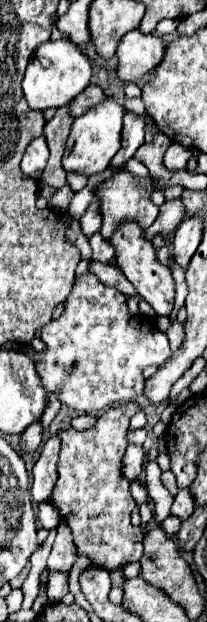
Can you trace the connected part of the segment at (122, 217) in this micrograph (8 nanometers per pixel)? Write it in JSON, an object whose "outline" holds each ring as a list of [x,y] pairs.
{"outline":[[[121,170],[117,174],[113,174],[109,180],[105,180],[97,190],[97,196],[101,198],[101,214],[103,214],[103,226],[101,226],[101,234],[103,238],[109,242],[113,238],[113,232],[125,224],[125,222],[137,222],[143,230],[149,228],[157,214],[159,214],[159,208],[149,200],[151,192],[153,192],[153,182],[151,178],[139,178],[127,170]]]}

